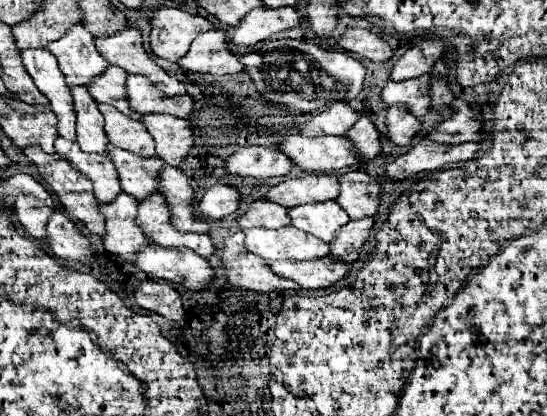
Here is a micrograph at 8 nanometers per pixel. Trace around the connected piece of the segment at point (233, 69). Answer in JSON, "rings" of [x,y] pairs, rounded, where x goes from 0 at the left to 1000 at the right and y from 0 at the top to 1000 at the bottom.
{"rings":[[[377,75],[362,84],[347,123],[325,147],[329,166],[336,171],[366,171],[366,175],[388,175],[388,180],[417,180],[442,171],[442,151],[424,132],[413,113],[413,75]]]}

